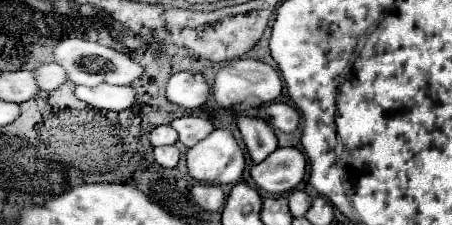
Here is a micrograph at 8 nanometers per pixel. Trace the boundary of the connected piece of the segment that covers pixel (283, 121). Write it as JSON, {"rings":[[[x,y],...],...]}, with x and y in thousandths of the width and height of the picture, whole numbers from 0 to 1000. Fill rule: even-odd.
{"rings":[[[602,453],[602,462],[593,462],[588,471],[588,516],[593,516],[588,524],[593,551],[602,569],[611,569],[611,578],[624,578],[624,587],[650,587],[659,542],[664,542],[659,498],[646,471],[628,462],[628,453]]]}

